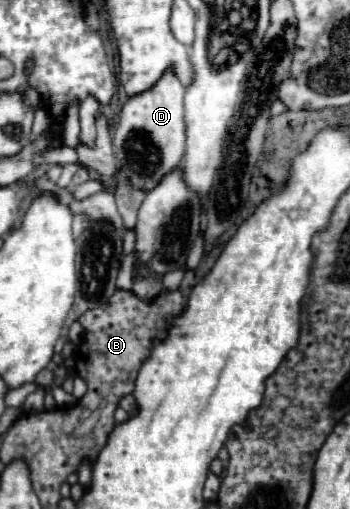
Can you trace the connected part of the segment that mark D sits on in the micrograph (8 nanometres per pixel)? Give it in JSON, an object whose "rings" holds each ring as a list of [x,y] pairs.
{"rings":[[[167,70],[155,86],[147,92],[131,96],[119,114],[113,132],[113,150],[121,162],[121,172],[131,180],[135,188],[151,190],[173,168],[177,168],[185,156],[185,86]]]}

